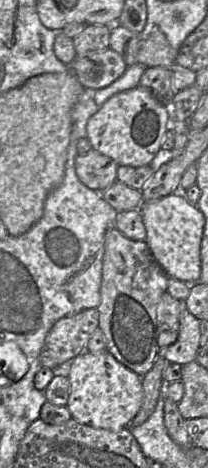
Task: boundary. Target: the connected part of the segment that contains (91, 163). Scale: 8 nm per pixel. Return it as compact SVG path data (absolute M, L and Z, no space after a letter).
M93 148L85 155L78 154L74 166L80 182L94 191L102 192L117 181L119 165Z

